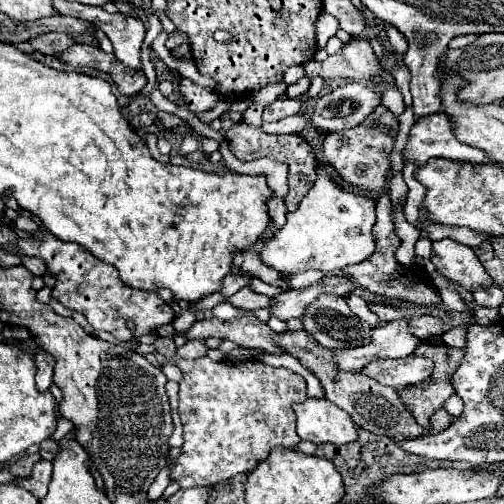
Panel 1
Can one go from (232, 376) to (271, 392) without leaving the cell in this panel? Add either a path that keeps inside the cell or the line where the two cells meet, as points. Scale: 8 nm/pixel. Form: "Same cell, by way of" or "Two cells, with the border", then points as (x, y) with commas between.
Same cell, by way of (251, 390)

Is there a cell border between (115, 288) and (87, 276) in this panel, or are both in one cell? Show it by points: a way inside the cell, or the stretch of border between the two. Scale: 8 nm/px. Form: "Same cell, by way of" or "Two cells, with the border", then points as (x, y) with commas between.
Same cell, by way of (110, 294)

